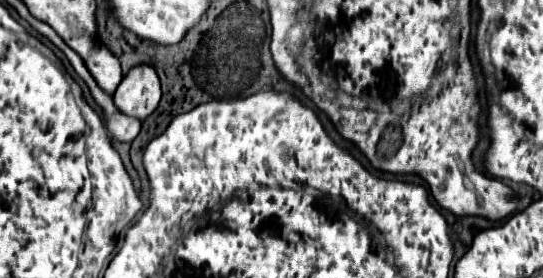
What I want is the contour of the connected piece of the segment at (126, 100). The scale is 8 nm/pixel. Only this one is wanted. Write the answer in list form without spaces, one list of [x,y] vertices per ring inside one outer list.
[[[151,65],[133,67],[113,95],[115,107],[129,117],[147,119],[161,101],[161,85]]]

